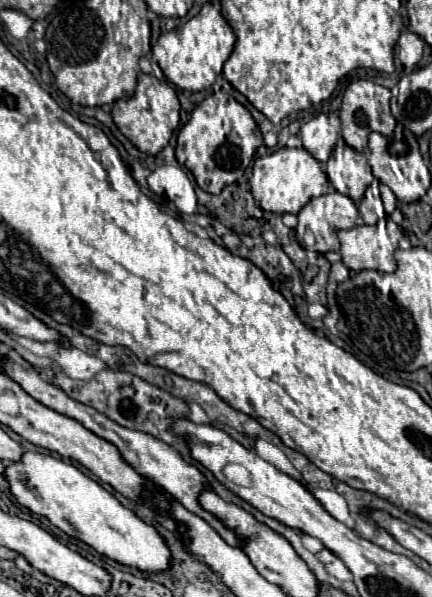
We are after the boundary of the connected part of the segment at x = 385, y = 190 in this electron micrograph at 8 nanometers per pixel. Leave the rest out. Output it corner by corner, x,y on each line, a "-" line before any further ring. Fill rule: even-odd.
380,185
380,193
382,193
384,209
386,209
386,213
390,215
390,213
396,209
396,197
394,197
394,193
390,191
390,187
386,187
386,185

